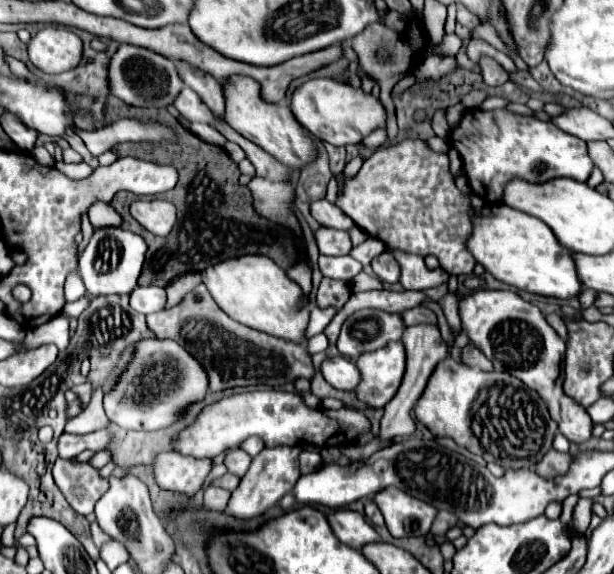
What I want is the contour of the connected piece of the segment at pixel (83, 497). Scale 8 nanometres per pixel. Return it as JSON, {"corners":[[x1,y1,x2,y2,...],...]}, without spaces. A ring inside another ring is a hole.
{"corners":[[61,458,53,466,53,478,71,508,83,516,93,512,95,502,109,488,109,482,99,476,99,470,91,468,89,464,75,464]]}

